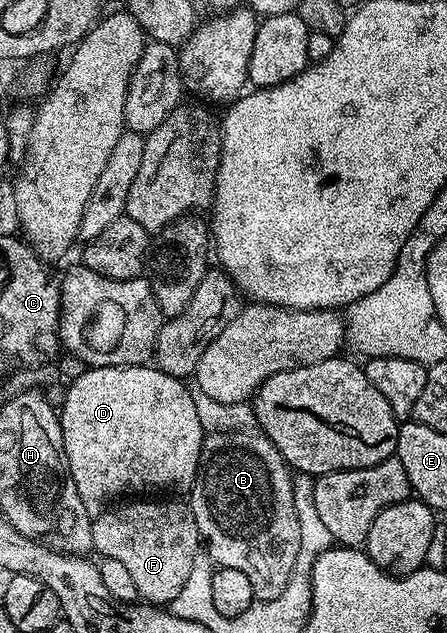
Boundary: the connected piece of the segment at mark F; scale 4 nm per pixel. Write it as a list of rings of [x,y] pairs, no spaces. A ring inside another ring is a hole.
[[[136,501],[117,502],[93,518],[92,545],[95,554],[98,553],[97,556],[110,561],[119,561],[130,573],[140,599],[145,604],[167,605],[170,601],[174,601],[174,597],[178,597],[178,593],[182,593],[182,585],[186,585],[190,569],[194,569],[194,557],[202,550],[202,540],[198,533],[198,525],[194,521],[194,513],[187,502],[132,502]]]

